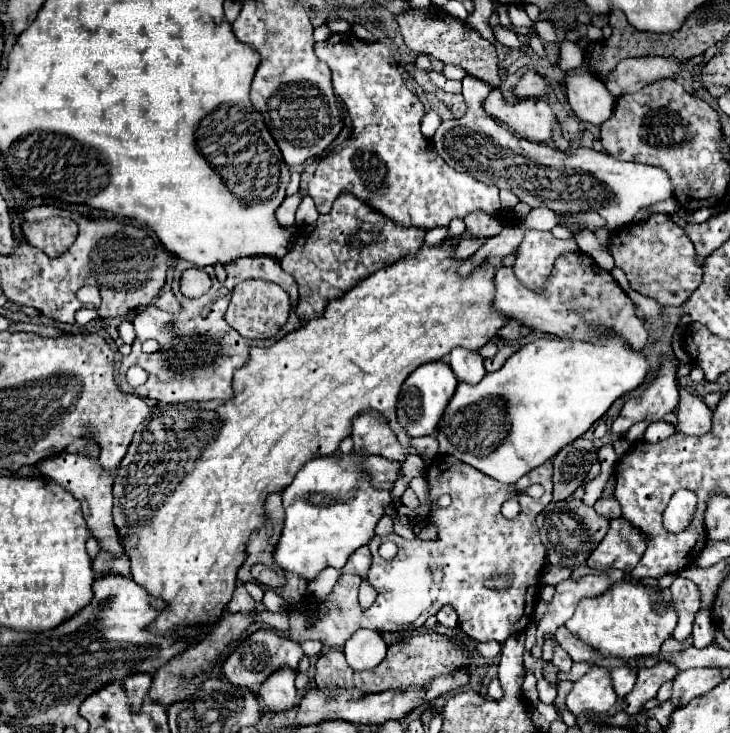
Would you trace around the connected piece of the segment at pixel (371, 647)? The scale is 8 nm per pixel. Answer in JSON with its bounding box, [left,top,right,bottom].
[345,630,387,670]

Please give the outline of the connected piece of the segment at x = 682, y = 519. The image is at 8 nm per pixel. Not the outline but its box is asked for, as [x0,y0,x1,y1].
[662,490,697,533]

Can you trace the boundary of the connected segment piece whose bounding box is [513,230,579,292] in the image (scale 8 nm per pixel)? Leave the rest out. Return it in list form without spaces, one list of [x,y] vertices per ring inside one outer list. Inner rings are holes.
[[[527,232],[527,238],[523,240],[523,244],[519,246],[517,250],[517,262],[513,266],[515,270],[515,276],[531,290],[539,292],[543,288],[543,282],[547,280],[551,268],[553,268],[553,262],[557,256],[565,254],[565,252],[579,252],[579,246],[575,240],[557,240],[553,238],[551,232]]]

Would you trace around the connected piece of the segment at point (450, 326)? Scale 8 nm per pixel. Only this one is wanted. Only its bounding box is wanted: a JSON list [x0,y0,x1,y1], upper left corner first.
[113,240,509,638]

